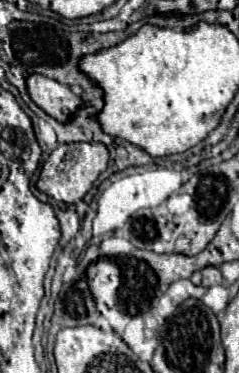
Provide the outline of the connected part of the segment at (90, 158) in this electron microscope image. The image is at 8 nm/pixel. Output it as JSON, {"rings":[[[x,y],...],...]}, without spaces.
{"rings":[[[77,142],[77,144],[59,144],[49,158],[45,160],[45,164],[41,166],[41,174],[37,180],[37,188],[45,194],[49,194],[55,200],[73,204],[77,200],[81,200],[93,186],[93,182],[99,178],[99,174],[107,168],[109,162],[109,152],[105,148],[105,144],[93,142]]]}

